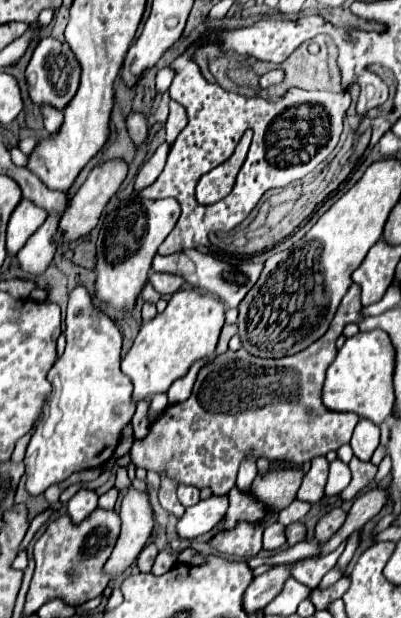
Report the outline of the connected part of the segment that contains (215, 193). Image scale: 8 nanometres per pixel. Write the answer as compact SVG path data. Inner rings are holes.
M245 131L235 153L229 157L227 163L211 169L207 175L201 177L197 183L197 199L201 205L211 205L227 197L235 185L235 177L247 157L247 149L251 143L251 131Z

